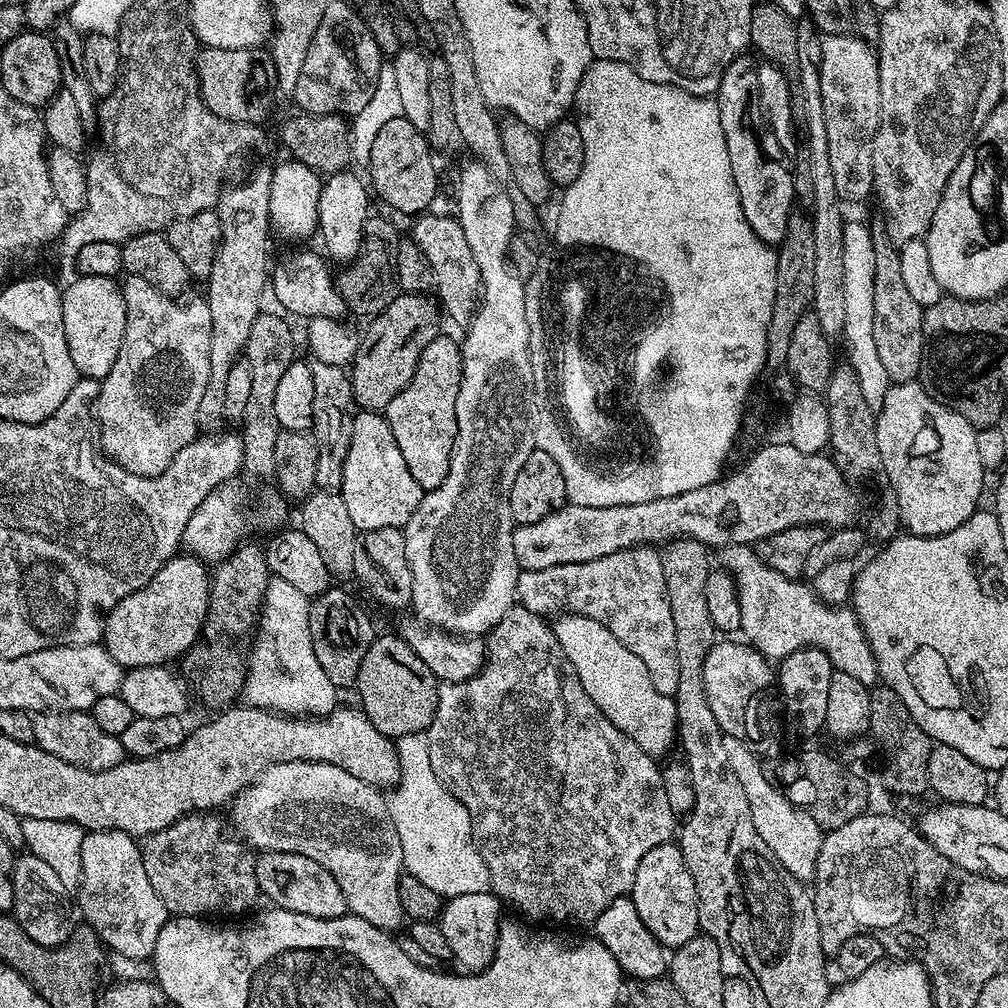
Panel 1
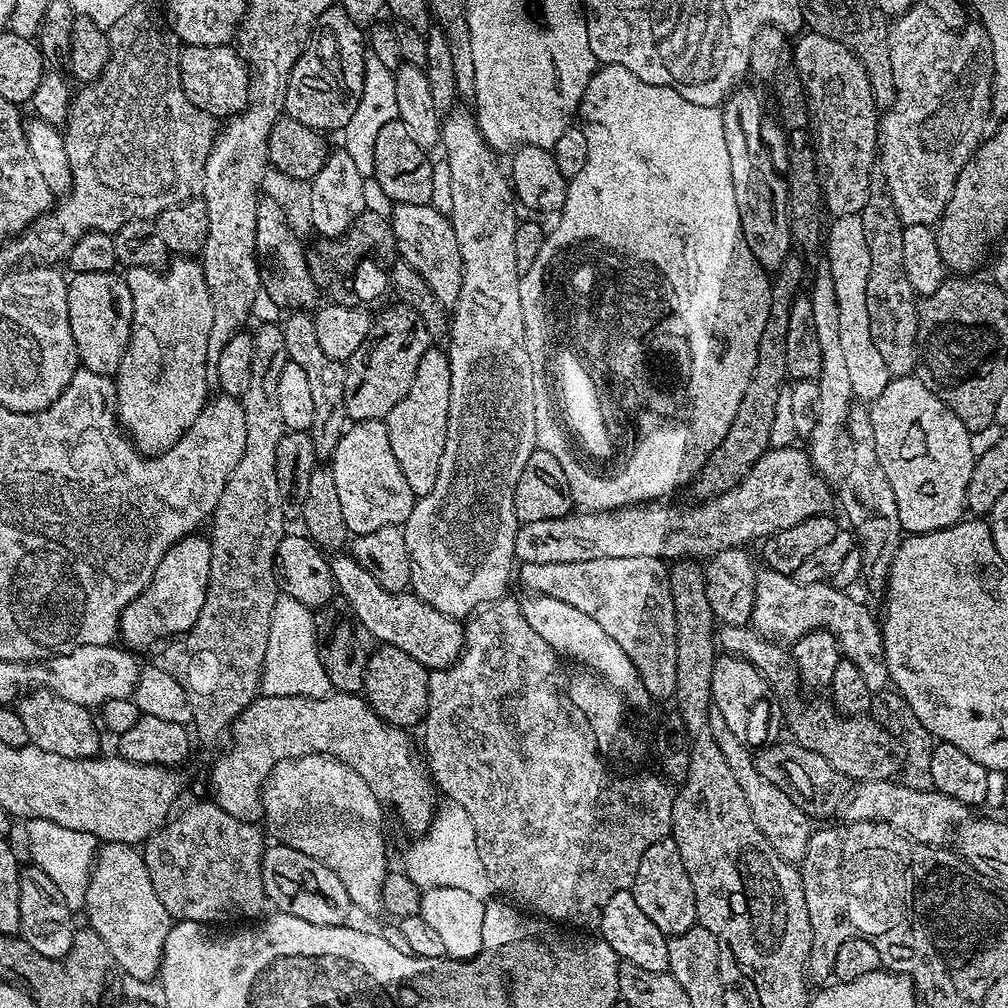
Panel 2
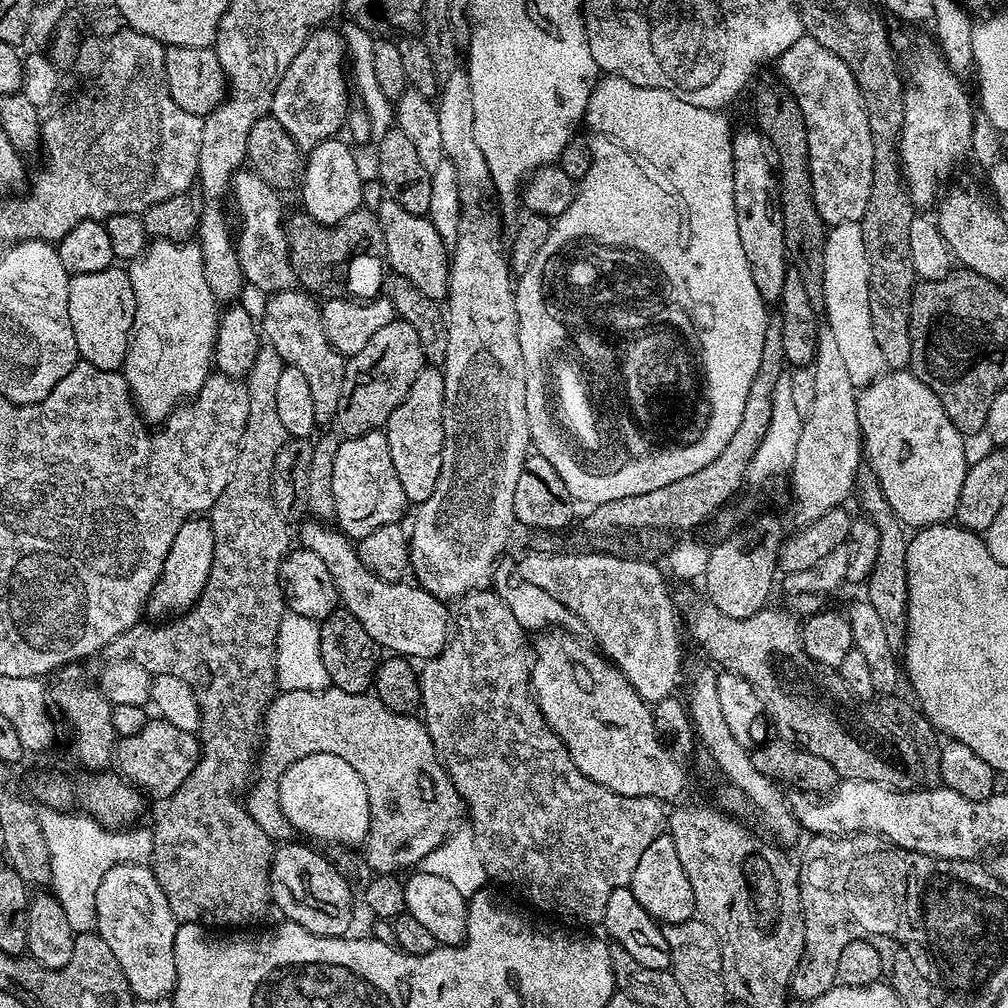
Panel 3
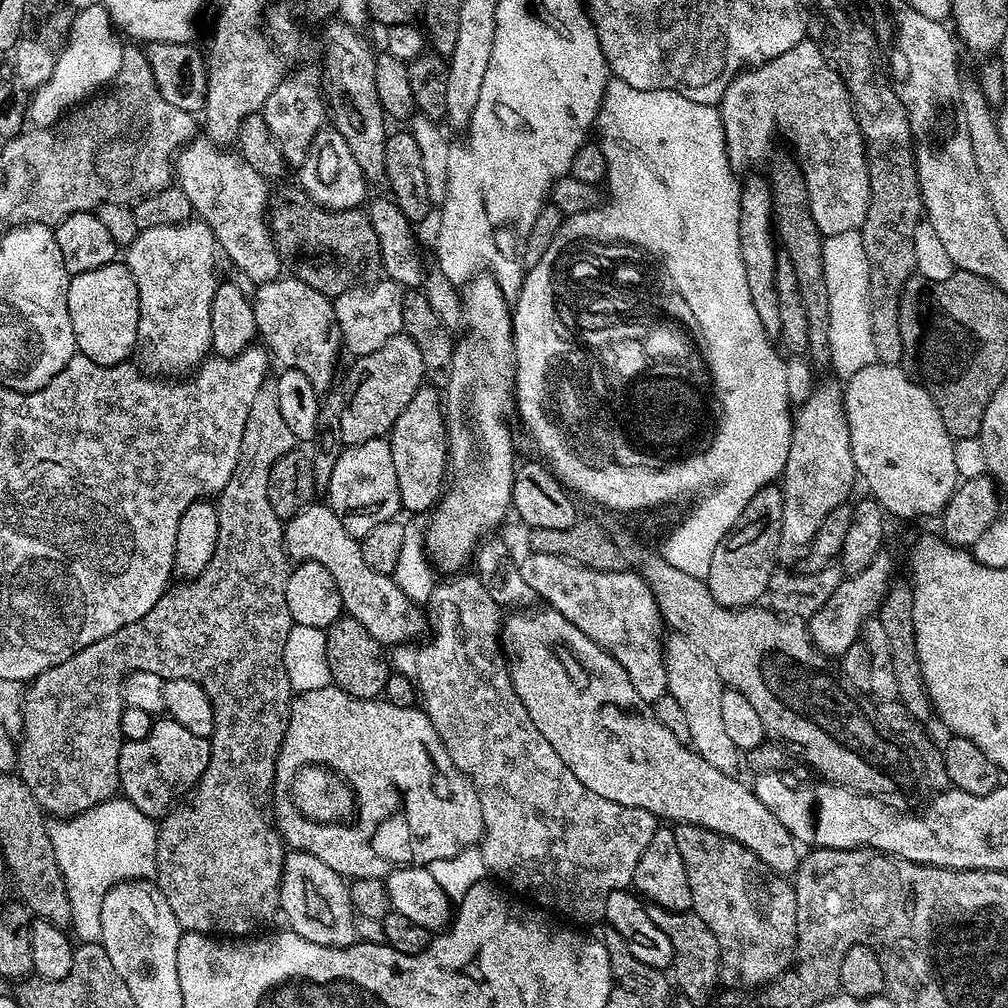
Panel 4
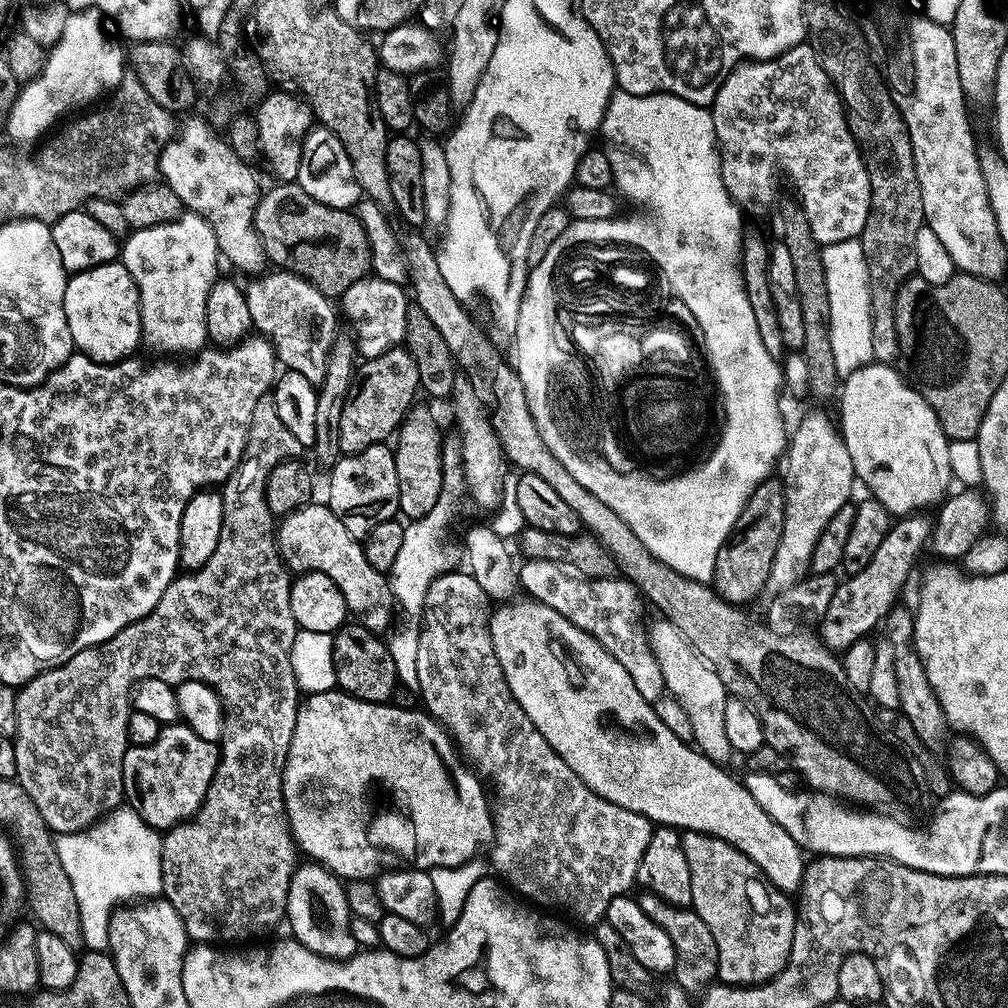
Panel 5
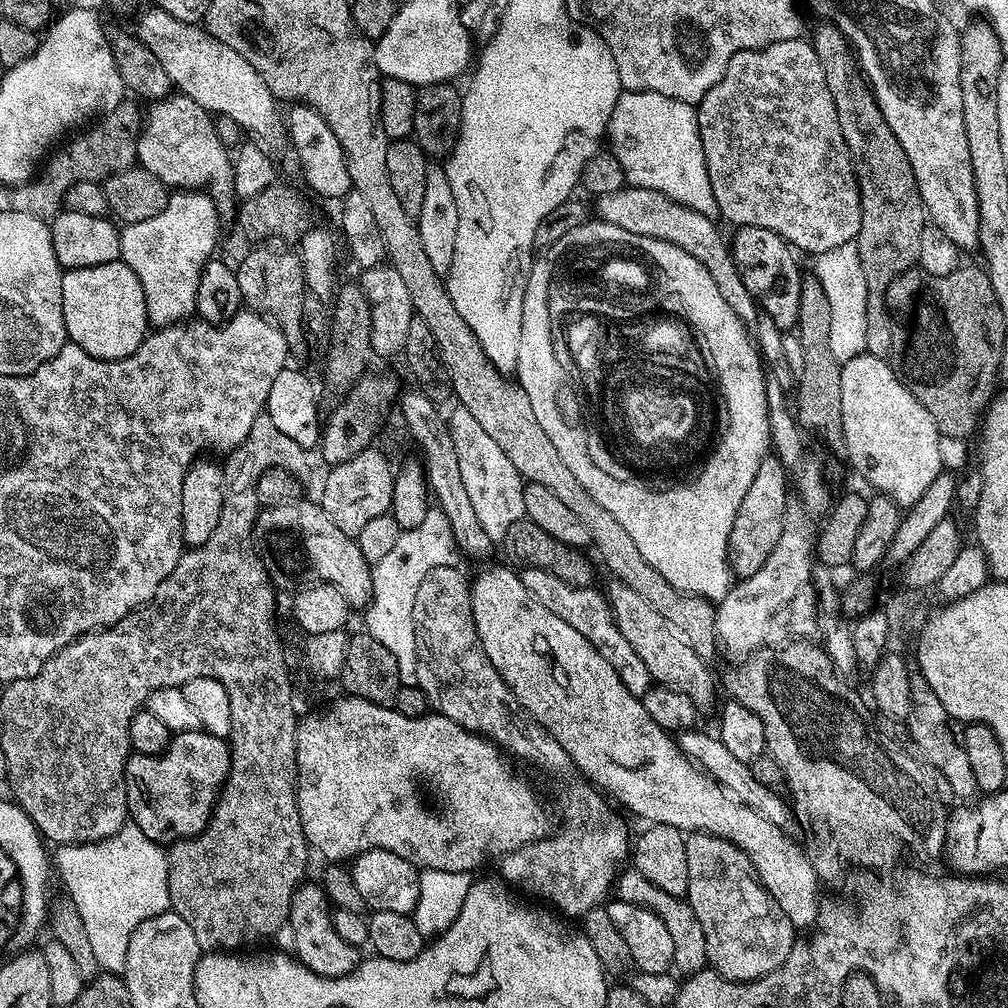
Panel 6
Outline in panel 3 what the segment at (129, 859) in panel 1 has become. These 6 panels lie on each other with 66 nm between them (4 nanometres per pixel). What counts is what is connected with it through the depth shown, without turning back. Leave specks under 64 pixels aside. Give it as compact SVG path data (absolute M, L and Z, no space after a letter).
M147 863L119 864L106 872L106 878L102 878L102 886L98 886L96 895L95 931L100 933L106 946L114 950L114 958L118 958L118 966L122 966L122 974L137 1001L160 1000L163 996L165 999L175 992L174 938L177 927L178 921L170 910L170 902L166 902L166 894L162 894L162 886L158 886Z

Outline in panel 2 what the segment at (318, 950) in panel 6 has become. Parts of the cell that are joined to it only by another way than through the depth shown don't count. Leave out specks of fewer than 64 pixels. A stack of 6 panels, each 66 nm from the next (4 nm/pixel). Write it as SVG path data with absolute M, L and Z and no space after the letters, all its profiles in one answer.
M273 843L265 847L262 858L262 886L264 895L277 905L279 911L294 914L294 918L302 918L305 922L314 922L314 926L338 926L348 924L348 915L354 912L350 902L350 894L346 894L346 886L318 858L310 858L310 854L302 854L302 850L294 850L285 844Z

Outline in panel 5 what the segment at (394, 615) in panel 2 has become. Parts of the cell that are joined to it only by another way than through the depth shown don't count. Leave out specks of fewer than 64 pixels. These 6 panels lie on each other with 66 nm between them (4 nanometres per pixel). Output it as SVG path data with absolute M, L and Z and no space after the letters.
M316 503L303 504L279 521L275 529L276 549L280 551L284 567L292 574L326 574L326 578L330 578L330 582L334 582L334 586L342 590L342 598L346 598L349 613L353 617L362 618L364 627L372 632L383 633L389 627L388 618L392 608L394 610L391 599L380 600L384 592L386 596L385 573L374 570L374 566L366 562L363 543L353 538L346 526L342 526L342 522L330 511L327 503Z

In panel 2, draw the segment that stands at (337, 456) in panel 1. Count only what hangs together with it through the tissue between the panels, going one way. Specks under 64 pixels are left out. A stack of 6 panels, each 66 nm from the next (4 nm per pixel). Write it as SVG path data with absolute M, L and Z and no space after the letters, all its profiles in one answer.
M294 312L292 316L283 321L282 327L284 337L286 338L286 350L289 361L303 368L306 373L306 378L310 383L313 399L313 421L309 428L309 436L314 442L314 450L317 461L326 462L331 459L334 450L337 448L338 442L341 440L341 434L347 427L348 419L345 414L345 370L346 366L336 359L327 357L323 353L322 346L319 345L318 334L314 329L314 318L306 312Z

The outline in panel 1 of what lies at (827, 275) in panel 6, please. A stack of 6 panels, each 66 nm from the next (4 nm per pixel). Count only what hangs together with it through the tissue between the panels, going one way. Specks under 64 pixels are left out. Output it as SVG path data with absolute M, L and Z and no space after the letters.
M849 219L842 230L842 294L846 294L846 322L844 323L845 341L852 345L848 348L847 359L856 372L862 394L873 410L878 410L886 398L890 381L878 358L878 346L874 346L874 238L871 227L866 223Z

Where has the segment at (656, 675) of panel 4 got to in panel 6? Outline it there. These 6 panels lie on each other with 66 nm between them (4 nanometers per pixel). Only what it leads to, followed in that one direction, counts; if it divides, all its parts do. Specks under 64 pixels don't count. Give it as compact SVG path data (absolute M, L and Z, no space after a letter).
M525 567L522 579L524 588L531 599L542 602L542 606L546 606L546 610L550 610L554 614L558 614L558 618L570 622L570 626L574 626L574 630L578 630L578 634L582 634L582 638L589 640L602 654L602 658L606 658L606 662L610 662L610 666L614 666L614 670L622 678L622 682L628 687L630 694L639 697L647 694L653 683L652 675L646 670L646 662L642 662L642 658L638 658L638 654L634 654L634 646L630 646L630 642L626 642L626 638L622 638L622 634L612 618L612 606L606 599L605 593L603 596L602 593L595 592L596 588L592 586L579 588L571 585L558 574L547 572L544 569Z

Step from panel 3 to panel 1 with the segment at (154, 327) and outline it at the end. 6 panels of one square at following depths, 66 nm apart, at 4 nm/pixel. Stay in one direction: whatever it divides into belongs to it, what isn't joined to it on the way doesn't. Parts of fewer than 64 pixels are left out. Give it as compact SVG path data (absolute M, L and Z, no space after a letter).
M129 275L128 281L123 281L122 287L126 298L126 334L122 338L122 350L118 350L118 358L111 368L110 374L106 374L100 381L100 397L96 400L96 419L100 426L100 446L103 448L115 464L130 470L130 474L139 476L157 476L174 462L174 454L182 450L191 440L198 435L198 405L202 402L202 394L206 394L206 382L210 382L210 306L207 299L192 300L188 305L179 304L179 299L167 296L159 292L150 282L146 282L140 276Z

